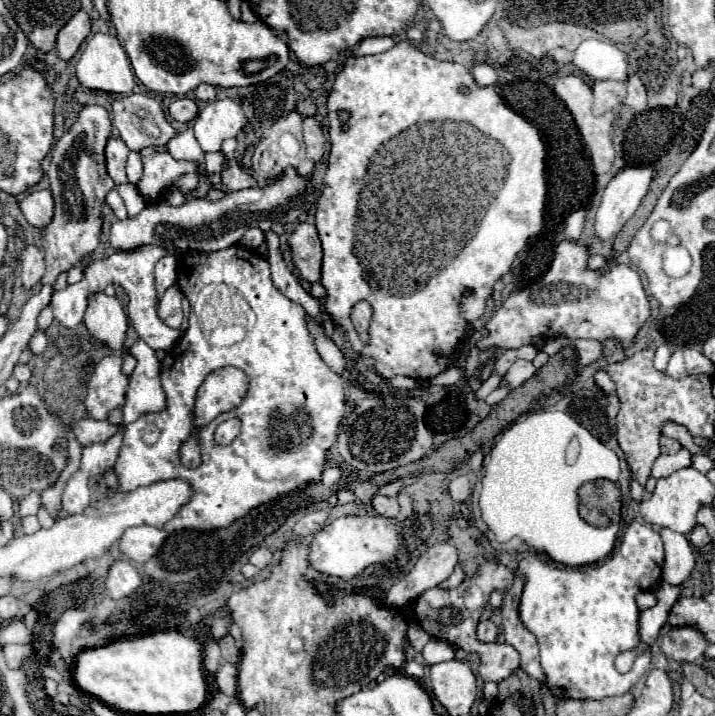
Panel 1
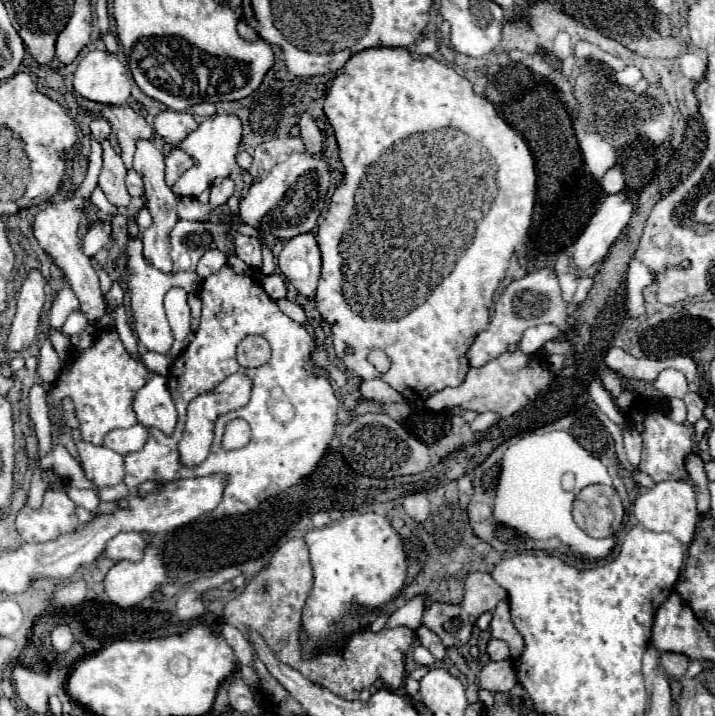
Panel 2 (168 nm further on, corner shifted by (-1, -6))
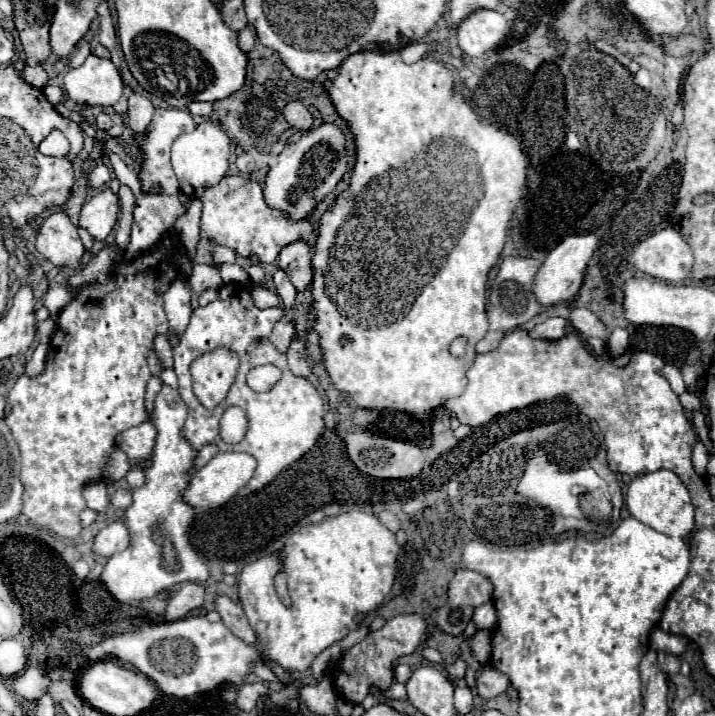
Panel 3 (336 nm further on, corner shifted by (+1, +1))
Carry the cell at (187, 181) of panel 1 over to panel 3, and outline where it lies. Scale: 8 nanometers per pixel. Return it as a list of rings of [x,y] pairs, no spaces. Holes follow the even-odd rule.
[[[204,121],[194,131],[182,133],[172,145],[172,167],[180,183],[180,191],[186,197],[200,197],[200,193],[208,187],[214,187],[222,177],[228,175],[230,169],[230,151],[232,141],[228,133],[216,121]]]

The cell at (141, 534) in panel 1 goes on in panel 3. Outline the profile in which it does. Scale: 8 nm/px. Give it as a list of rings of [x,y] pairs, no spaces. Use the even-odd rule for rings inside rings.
[[[112,521],[102,527],[94,539],[94,553],[102,557],[112,557],[118,551],[124,551],[130,545],[128,527],[124,521]]]

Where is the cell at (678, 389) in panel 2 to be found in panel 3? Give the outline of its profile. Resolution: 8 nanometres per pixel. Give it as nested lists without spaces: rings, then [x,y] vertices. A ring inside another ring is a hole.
[[[664,365],[658,373],[660,373],[662,377],[666,377],[666,381],[670,383],[670,387],[672,387],[672,391],[674,391],[676,395],[682,395],[682,393],[686,391],[682,373],[680,373],[680,369],[678,369],[676,365]]]

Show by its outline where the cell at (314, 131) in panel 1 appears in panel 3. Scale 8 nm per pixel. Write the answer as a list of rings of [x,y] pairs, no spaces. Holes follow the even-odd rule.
[[[290,101],[284,107],[284,117],[288,119],[288,123],[300,131],[310,131],[312,129],[312,115],[308,111],[308,107],[300,101]]]

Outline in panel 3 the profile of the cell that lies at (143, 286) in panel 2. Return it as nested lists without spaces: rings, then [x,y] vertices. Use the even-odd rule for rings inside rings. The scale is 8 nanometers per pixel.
[[[156,335],[154,337],[154,351],[158,355],[158,359],[162,361],[162,367],[172,367],[172,347],[166,335]]]

